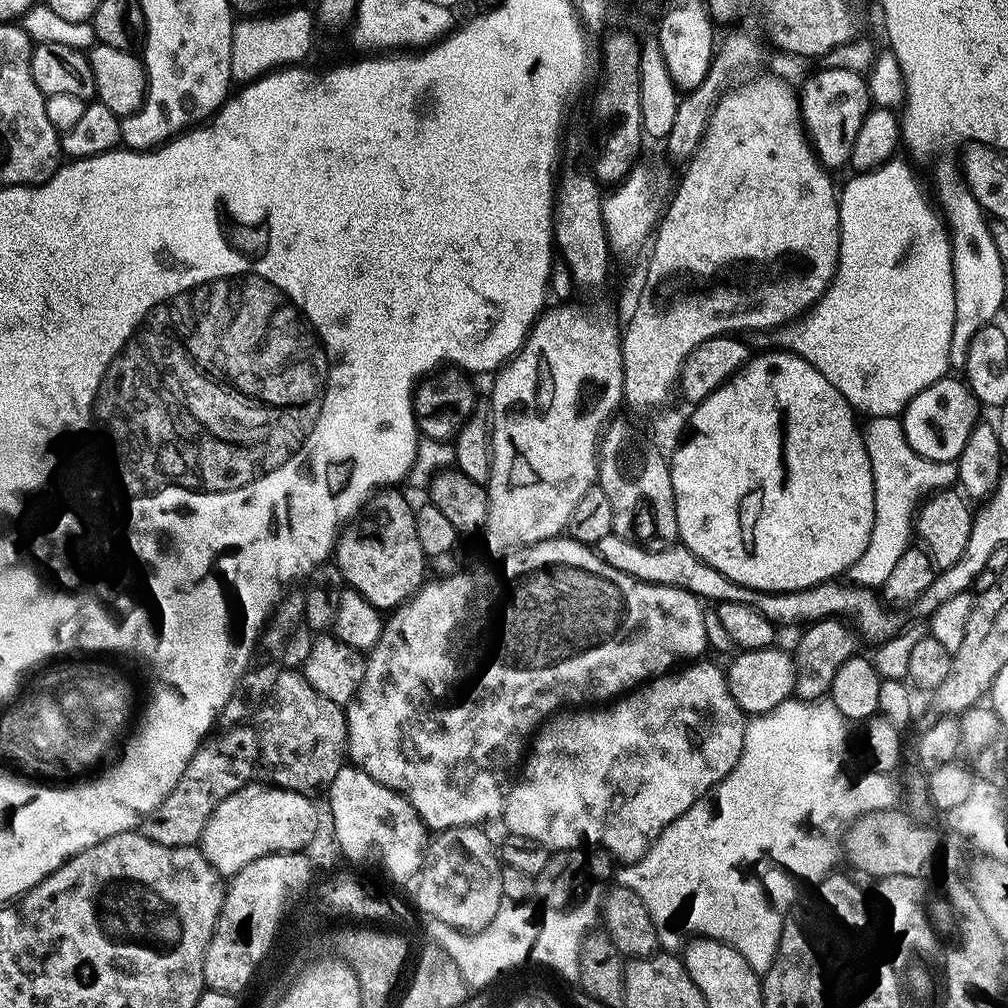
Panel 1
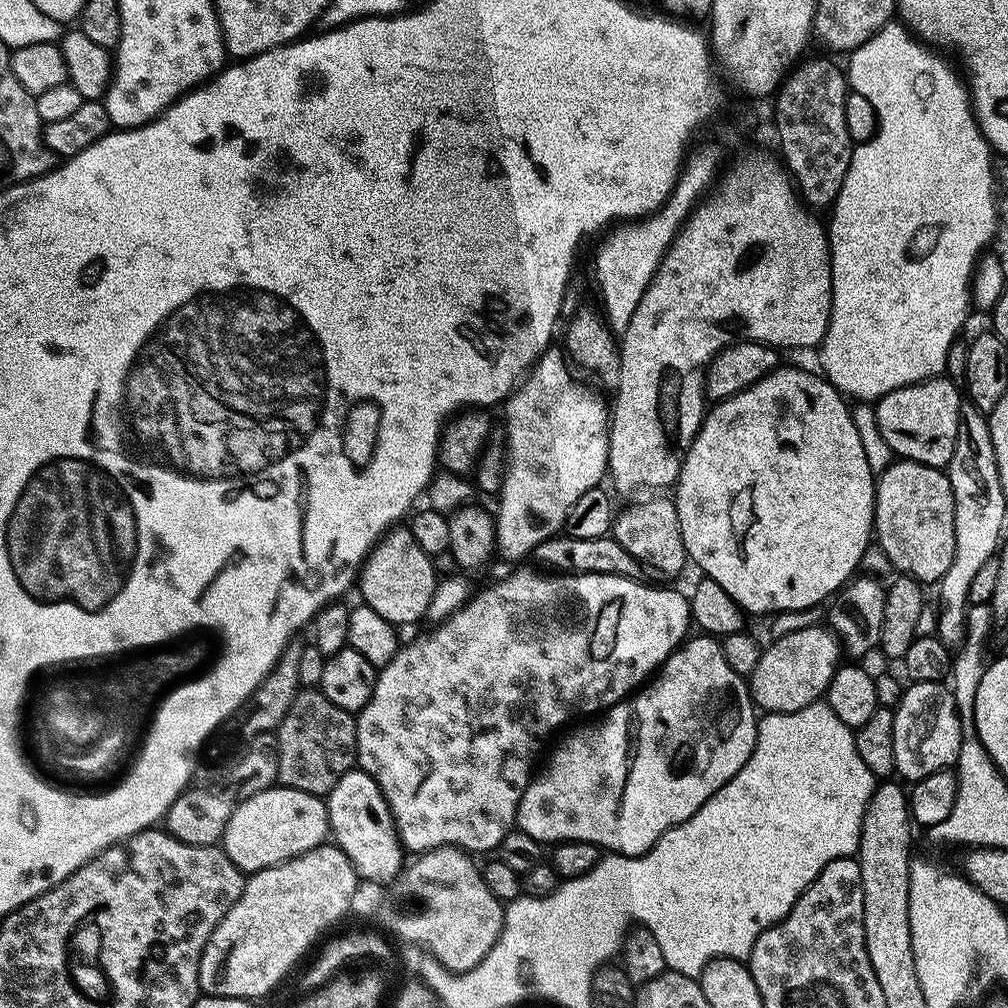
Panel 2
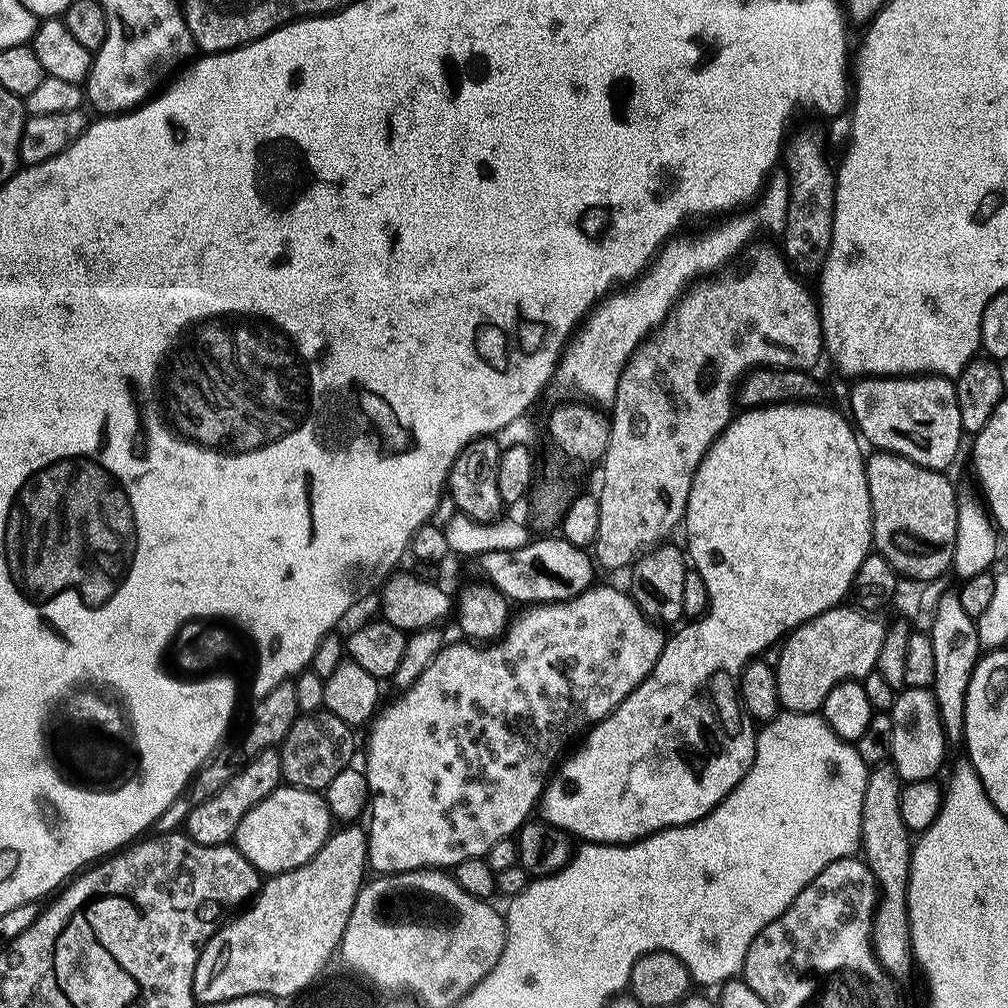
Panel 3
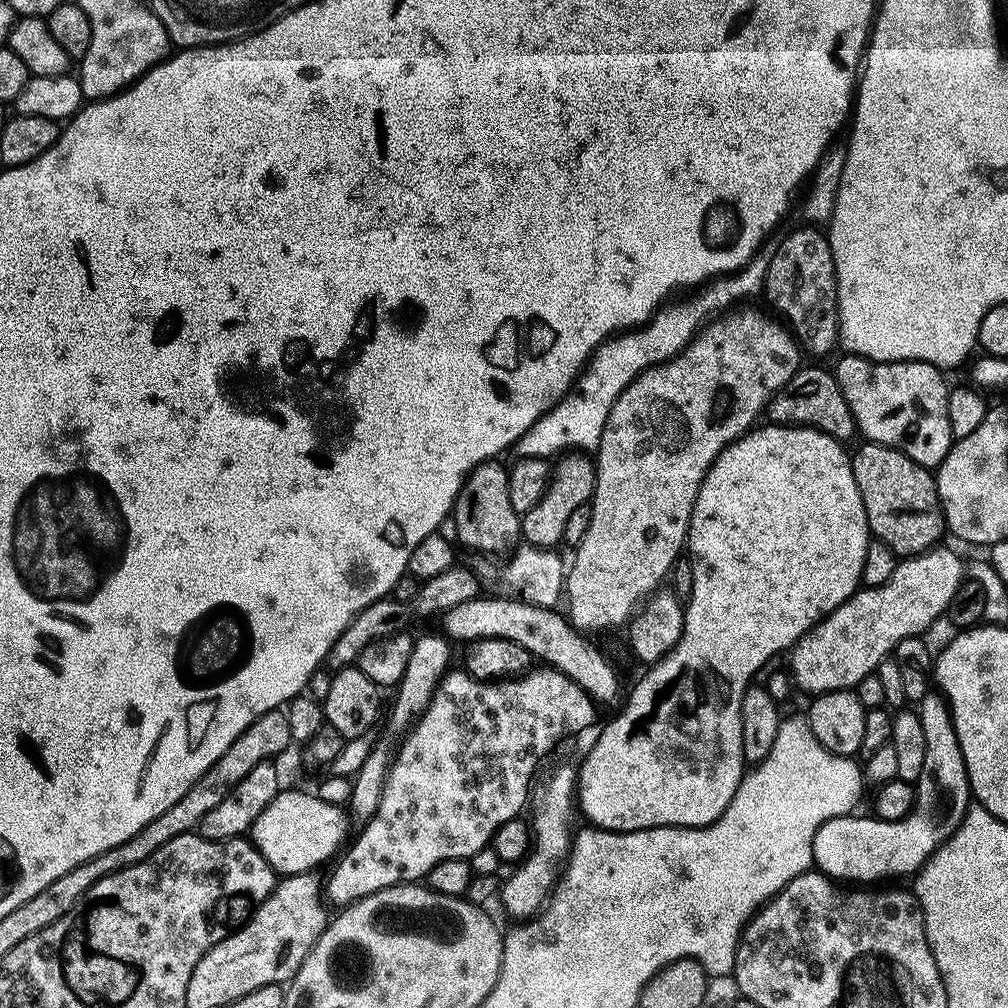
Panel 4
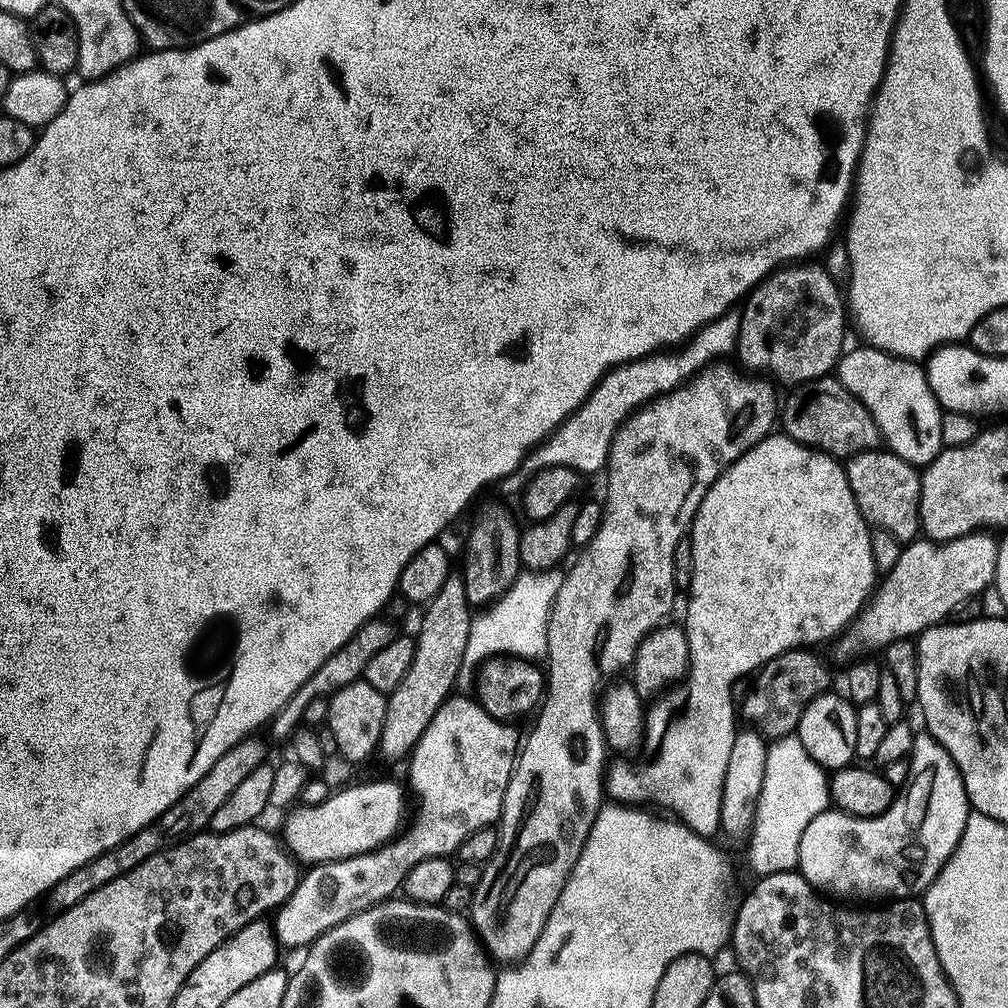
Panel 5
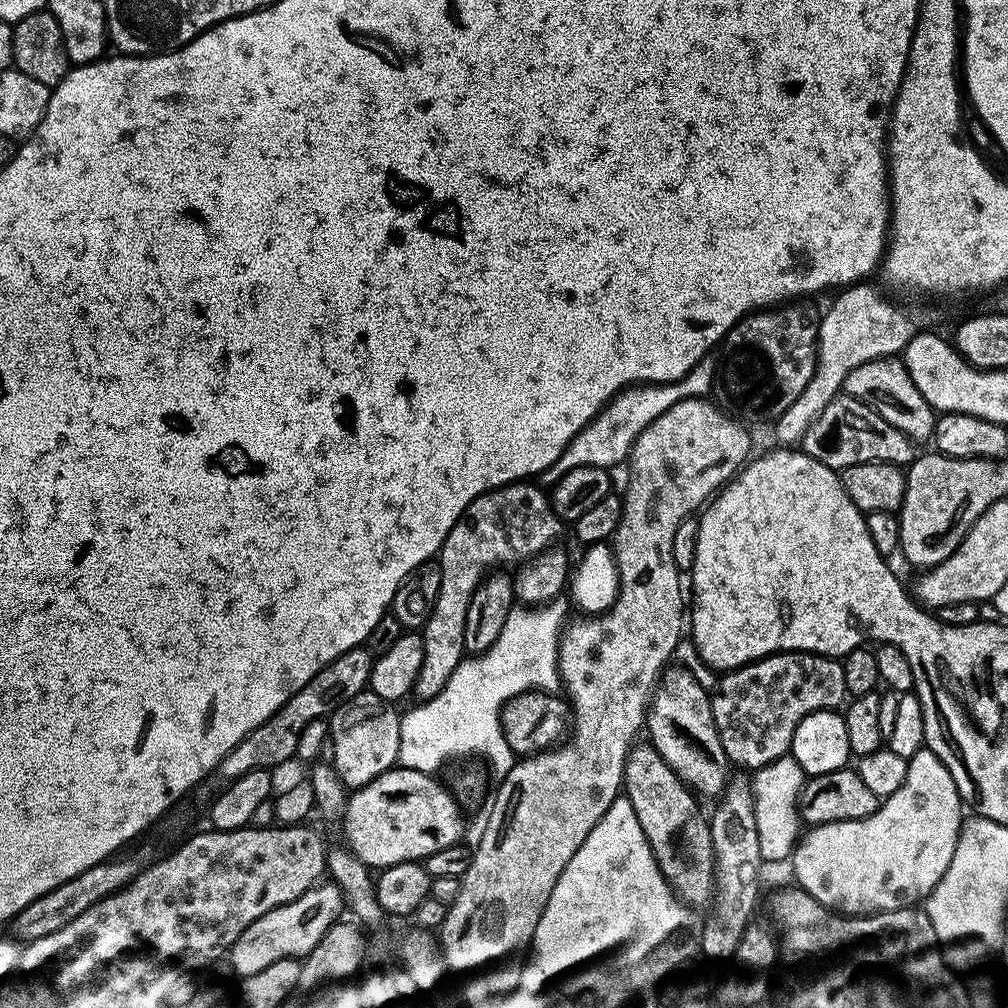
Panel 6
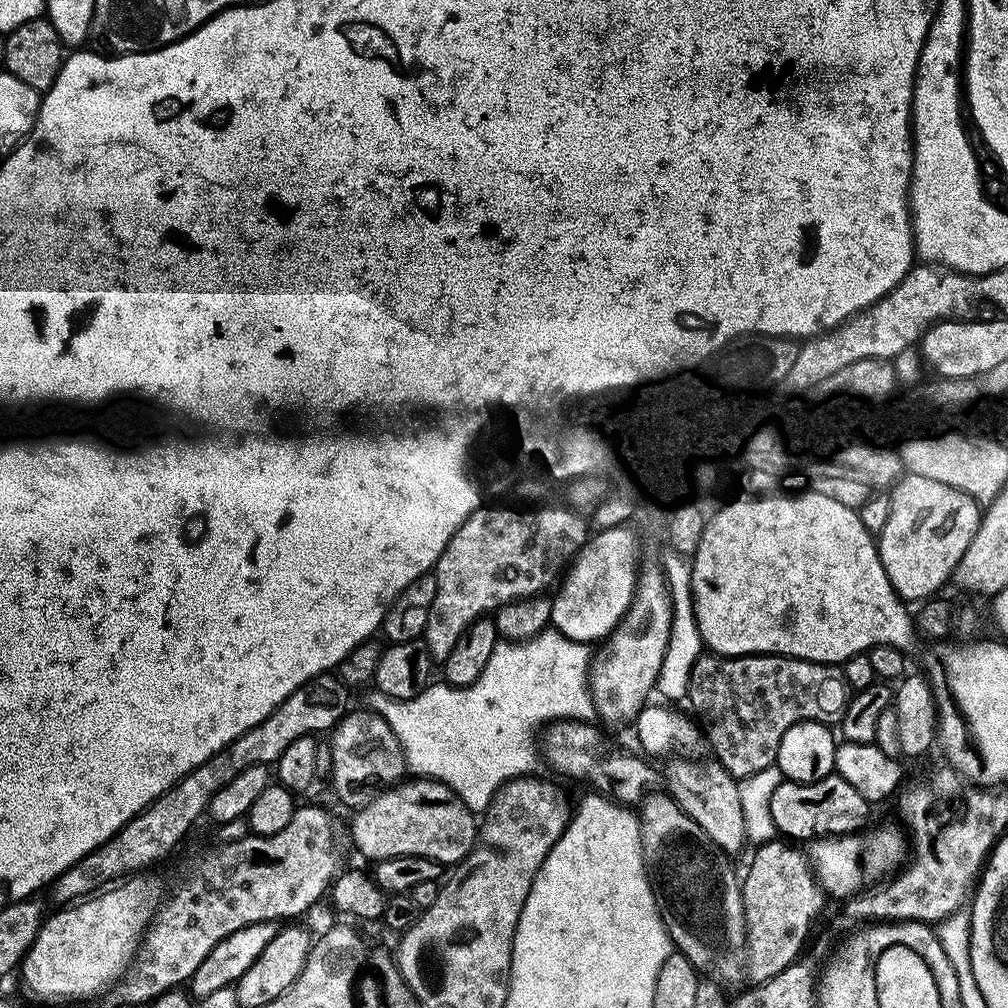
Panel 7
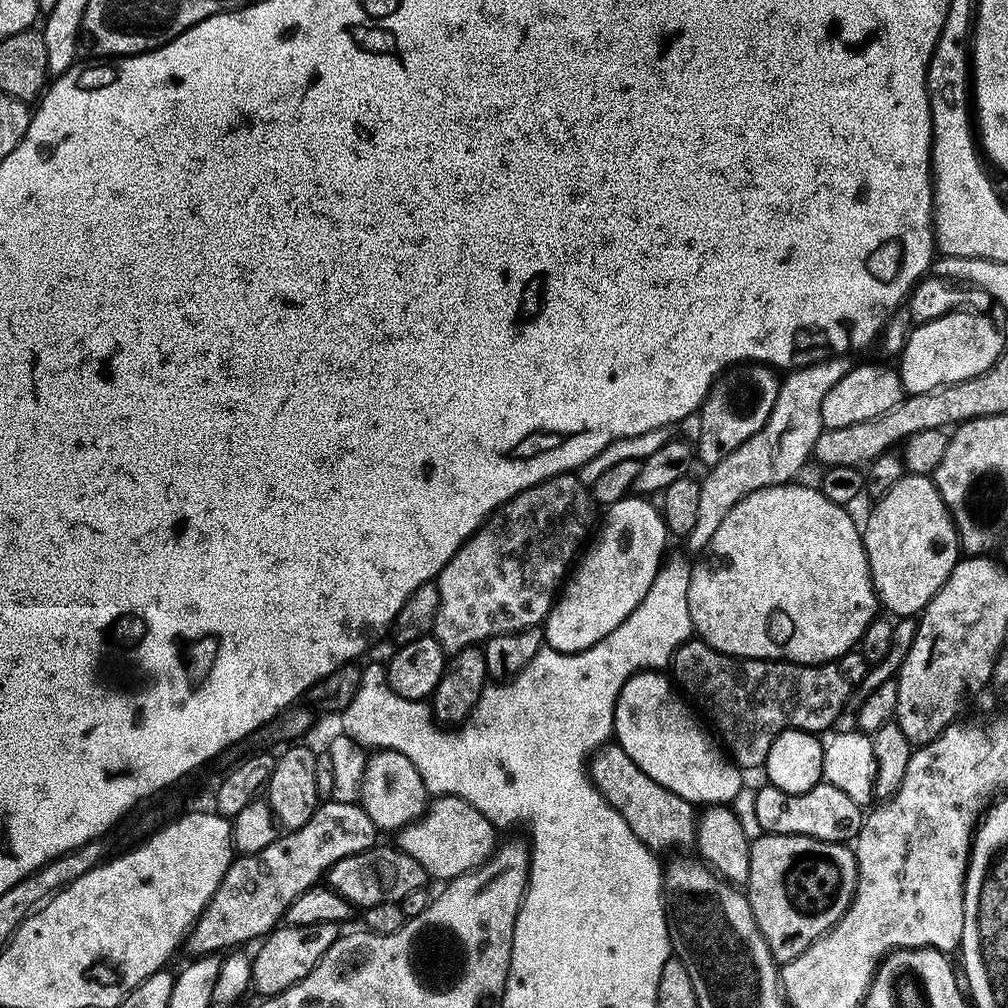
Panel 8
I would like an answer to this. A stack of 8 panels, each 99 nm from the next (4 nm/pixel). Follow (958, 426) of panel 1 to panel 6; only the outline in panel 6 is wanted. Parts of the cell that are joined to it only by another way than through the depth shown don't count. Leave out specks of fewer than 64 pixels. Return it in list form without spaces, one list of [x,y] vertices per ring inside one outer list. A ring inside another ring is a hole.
[[[903,359],[875,360],[866,362],[866,366],[858,366],[858,370],[846,378],[844,392],[876,411],[890,426],[896,427],[913,442],[931,441],[935,437],[938,413],[926,402],[917,386],[914,386],[910,370],[904,365]]]

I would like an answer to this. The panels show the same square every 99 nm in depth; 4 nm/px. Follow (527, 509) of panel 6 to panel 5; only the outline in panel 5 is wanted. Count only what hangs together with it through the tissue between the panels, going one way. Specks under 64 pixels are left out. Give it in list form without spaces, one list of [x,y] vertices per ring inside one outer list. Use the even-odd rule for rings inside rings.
[[[452,575],[446,586],[442,586],[442,594],[427,605],[425,612],[428,613],[420,624],[420,636],[415,637],[414,666],[410,666],[410,674],[406,674],[402,686],[388,696],[386,726],[382,730],[379,751],[379,755],[388,760],[407,761],[411,757],[422,734],[426,734],[430,722],[434,722],[438,710],[442,710],[446,701],[453,699],[460,672],[465,671],[464,659],[470,642],[474,609],[466,598],[463,579]]]

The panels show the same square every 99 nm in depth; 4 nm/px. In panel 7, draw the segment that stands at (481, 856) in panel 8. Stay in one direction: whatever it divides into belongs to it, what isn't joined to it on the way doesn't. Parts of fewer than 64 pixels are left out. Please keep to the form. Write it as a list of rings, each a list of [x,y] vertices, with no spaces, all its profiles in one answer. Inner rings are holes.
[[[423,778],[413,781],[381,792],[355,813],[352,840],[357,850],[371,862],[421,856],[445,866],[463,864],[478,843],[477,813],[470,811],[466,802],[444,784]]]

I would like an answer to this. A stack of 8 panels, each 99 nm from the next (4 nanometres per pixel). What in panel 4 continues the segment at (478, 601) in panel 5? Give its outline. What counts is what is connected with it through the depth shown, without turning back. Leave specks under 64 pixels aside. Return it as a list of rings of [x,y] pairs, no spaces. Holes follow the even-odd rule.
[[[500,462],[478,466],[469,474],[456,500],[454,521],[455,539],[465,544],[472,552],[485,552],[488,556],[504,556],[516,551],[522,540],[522,517],[510,503],[509,469]]]

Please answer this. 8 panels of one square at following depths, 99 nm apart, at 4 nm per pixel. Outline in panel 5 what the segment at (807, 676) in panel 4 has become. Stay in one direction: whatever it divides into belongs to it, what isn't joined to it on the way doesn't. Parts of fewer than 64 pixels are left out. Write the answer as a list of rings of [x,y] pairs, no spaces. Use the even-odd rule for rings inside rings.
[[[973,534],[960,540],[952,540],[948,544],[938,544],[927,538],[909,543],[901,551],[898,566],[894,566],[894,570],[883,577],[882,583],[868,601],[867,608],[860,613],[852,627],[839,637],[835,645],[837,654],[842,659],[848,660],[844,662],[852,662],[863,657],[860,655],[870,651],[871,648],[887,650],[891,644],[899,640],[918,638],[927,628],[937,628],[938,625],[945,623],[951,617],[948,616],[951,612],[959,613],[969,601],[982,597],[996,583],[1000,545],[997,537],[992,536],[995,535]]]

